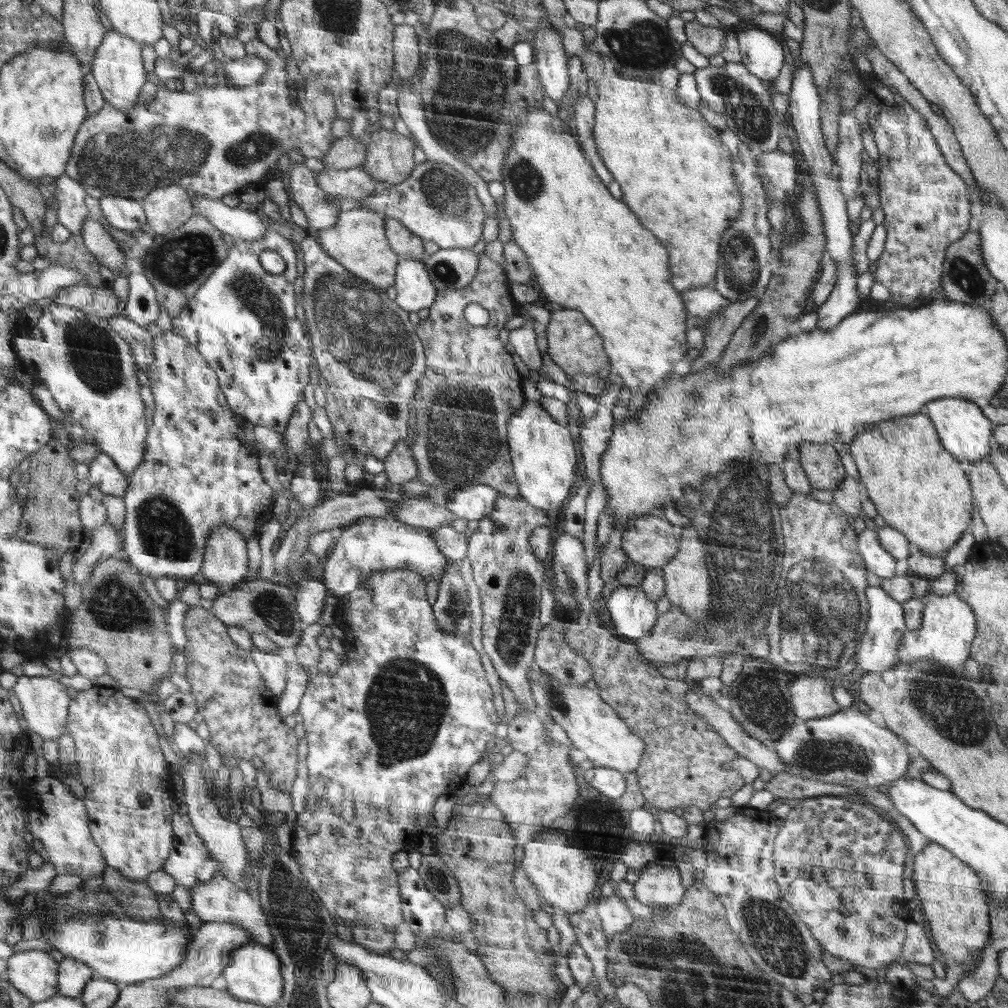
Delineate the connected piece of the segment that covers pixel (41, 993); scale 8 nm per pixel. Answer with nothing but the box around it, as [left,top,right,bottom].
[7,950,61,1003]

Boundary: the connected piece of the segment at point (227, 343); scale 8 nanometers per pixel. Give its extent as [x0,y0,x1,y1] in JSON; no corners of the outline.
[172,220,313,434]

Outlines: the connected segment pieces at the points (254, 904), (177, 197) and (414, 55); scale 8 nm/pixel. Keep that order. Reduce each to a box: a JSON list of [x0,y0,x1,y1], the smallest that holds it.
[[192,878,274,948],[144,185,197,236],[394,24,420,79]]

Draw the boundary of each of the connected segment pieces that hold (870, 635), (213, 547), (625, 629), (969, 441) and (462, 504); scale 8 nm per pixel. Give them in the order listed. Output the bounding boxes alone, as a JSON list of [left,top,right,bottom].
[[854,587,907,672],[203,526,246,591],[607,585,658,638],[925,397,996,462],[445,485,500,520]]

